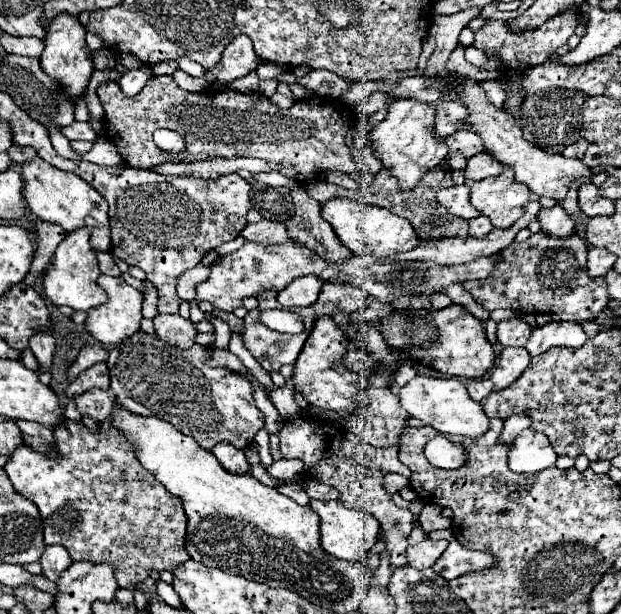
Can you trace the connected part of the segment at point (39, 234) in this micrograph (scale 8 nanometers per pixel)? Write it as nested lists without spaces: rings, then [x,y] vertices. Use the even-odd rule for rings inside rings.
[[[44,220],[34,222],[34,234],[36,234],[36,256],[32,262],[32,270],[24,280],[24,284],[28,284],[28,286],[32,286],[34,280],[44,272],[44,268],[50,264],[50,258],[52,258],[56,246],[66,236],[66,232],[60,226],[56,226],[52,222],[44,222]]]

